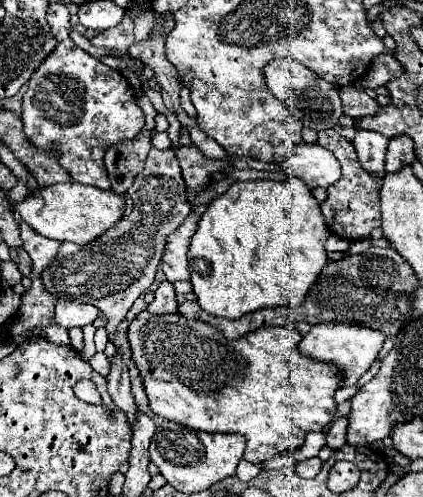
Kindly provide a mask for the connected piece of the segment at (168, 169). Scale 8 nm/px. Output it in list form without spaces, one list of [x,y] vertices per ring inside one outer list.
[[[150,149],[142,173],[128,189],[128,195],[134,201],[132,213],[86,247],[62,243],[56,259],[40,275],[48,293],[58,299],[70,299],[98,307],[108,317],[108,339],[114,343],[118,325],[126,319],[132,303],[154,283],[166,237],[178,229],[190,213],[184,189],[186,185],[182,181],[174,151]]]

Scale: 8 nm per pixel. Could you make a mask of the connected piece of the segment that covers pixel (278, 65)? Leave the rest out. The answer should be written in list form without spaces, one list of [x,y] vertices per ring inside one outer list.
[[[294,59],[272,61],[264,69],[264,77],[266,77],[266,85],[272,91],[272,95],[280,99],[290,109],[290,113],[294,113],[294,117],[302,121],[304,127],[310,127],[314,131],[332,129],[342,117],[342,99],[338,95],[338,87],[318,77],[316,73],[306,69],[302,63]]]

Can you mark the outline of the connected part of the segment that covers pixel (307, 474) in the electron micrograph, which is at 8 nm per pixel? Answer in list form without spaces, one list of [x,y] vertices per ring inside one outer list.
[[[314,457],[314,459],[308,459],[308,461],[296,461],[292,469],[294,469],[300,477],[304,477],[304,479],[314,479],[314,477],[318,475],[320,467],[322,467],[322,461],[320,461],[318,457]]]

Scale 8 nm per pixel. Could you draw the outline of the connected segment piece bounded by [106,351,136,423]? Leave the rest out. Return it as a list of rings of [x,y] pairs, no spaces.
[[[114,353],[110,357],[110,373],[108,373],[108,393],[112,397],[112,401],[126,411],[130,423],[134,419],[136,413],[136,405],[134,405],[134,397],[130,393],[130,375],[128,375],[128,367],[122,361],[122,353]]]

